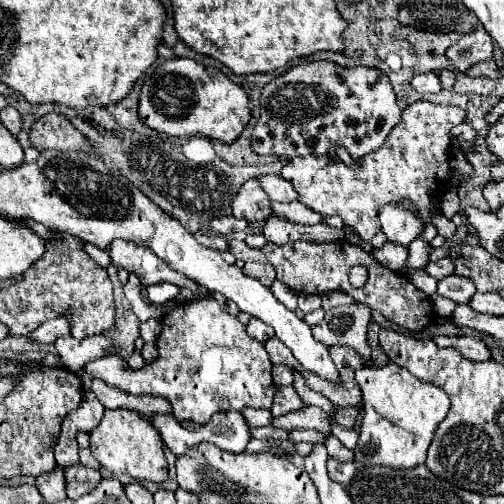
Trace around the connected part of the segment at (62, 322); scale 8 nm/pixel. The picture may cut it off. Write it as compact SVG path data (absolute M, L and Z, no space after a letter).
M58 316L54 320L48 320L44 322L40 328L36 328L36 332L30 334L30 338L34 342L44 342L44 344L52 344L56 338L60 336L70 336L72 332L72 324L70 324L70 318L64 318L64 316Z

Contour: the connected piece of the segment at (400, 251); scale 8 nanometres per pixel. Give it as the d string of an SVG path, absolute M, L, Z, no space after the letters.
M386 242L382 248L376 248L372 254L384 268L400 272L400 274L406 272L406 260L408 260L408 248L406 246Z

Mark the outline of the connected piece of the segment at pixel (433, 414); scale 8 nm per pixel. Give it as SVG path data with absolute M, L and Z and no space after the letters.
M388 364L384 368L360 368L356 382L362 388L364 418L360 426L358 444L352 450L354 462L362 466L388 466L388 468L416 468L426 462L426 450L434 438L434 428L446 418L450 400L444 390L416 376L408 370Z

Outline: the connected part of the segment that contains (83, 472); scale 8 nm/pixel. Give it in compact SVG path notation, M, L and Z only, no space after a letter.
M76 464L72 468L66 468L64 472L66 478L66 492L70 500L78 500L80 496L84 496L86 492L90 492L92 488L96 488L102 480L102 474L94 468L88 468L84 464Z

